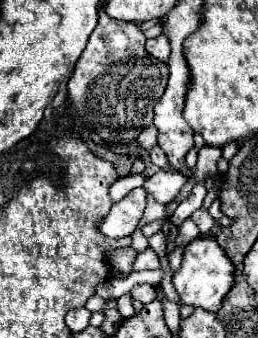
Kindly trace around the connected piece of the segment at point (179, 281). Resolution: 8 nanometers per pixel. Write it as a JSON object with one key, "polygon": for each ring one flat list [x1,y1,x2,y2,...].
{"polygon":[[201,236,195,238,183,254,181,268,173,274,173,286,179,294,179,304,181,306,193,306,193,308,203,308,207,312,217,312,221,308,221,302,225,294,233,286,233,272,235,266,231,260,227,260,225,252,221,252,221,246,215,242,213,236]]}

